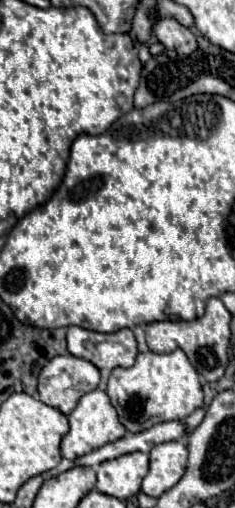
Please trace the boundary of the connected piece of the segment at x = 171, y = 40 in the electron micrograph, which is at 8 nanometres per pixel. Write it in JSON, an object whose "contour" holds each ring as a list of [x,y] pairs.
{"contour":[[[161,19],[153,33],[167,49],[175,49],[179,55],[191,55],[197,51],[197,41],[191,29],[183,27],[175,19]]]}

